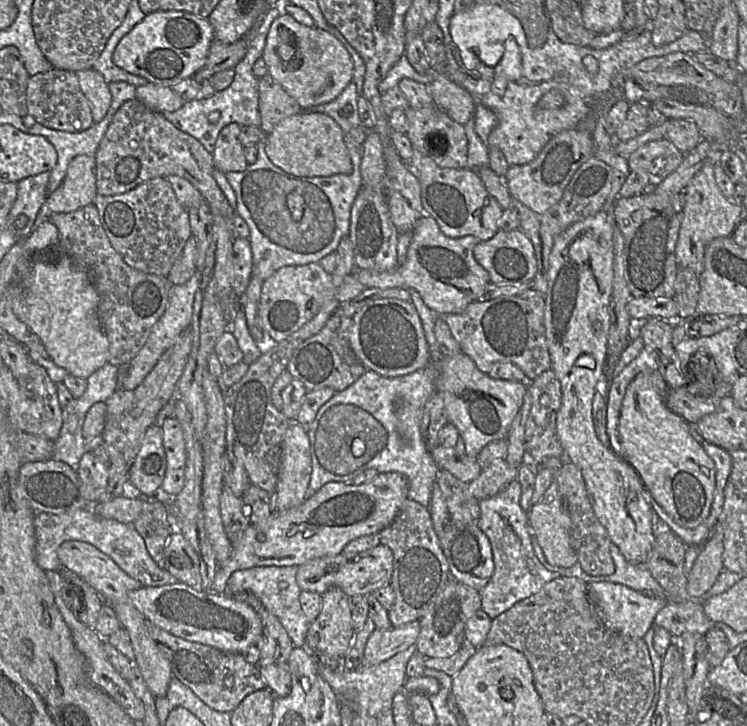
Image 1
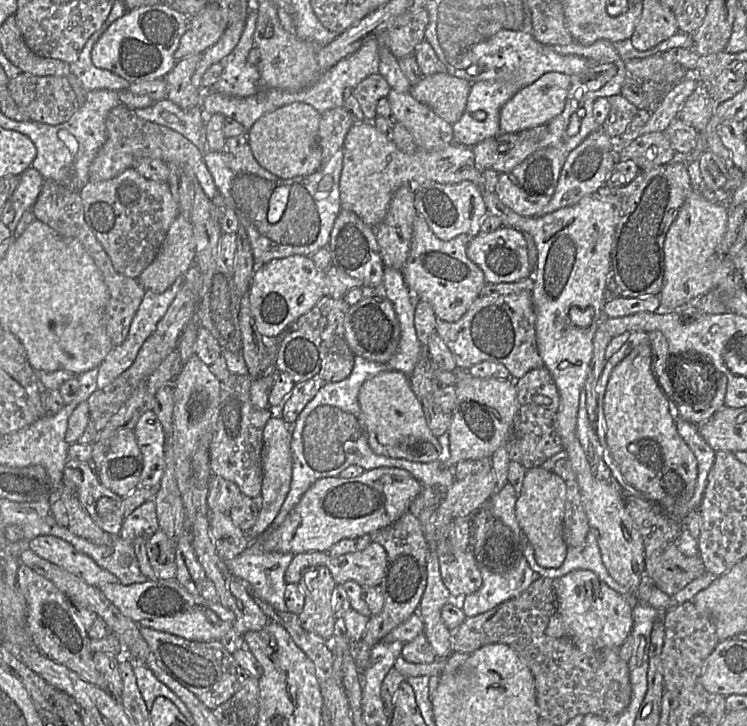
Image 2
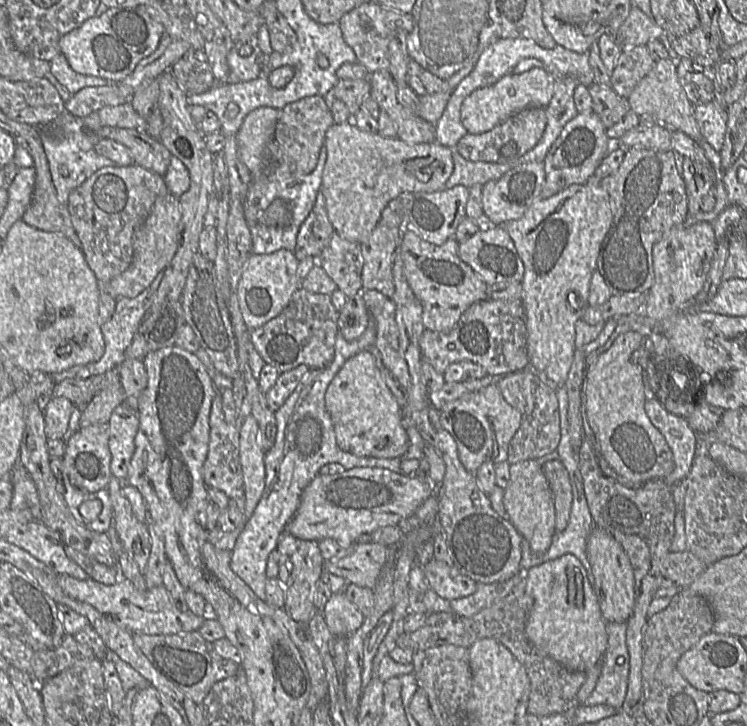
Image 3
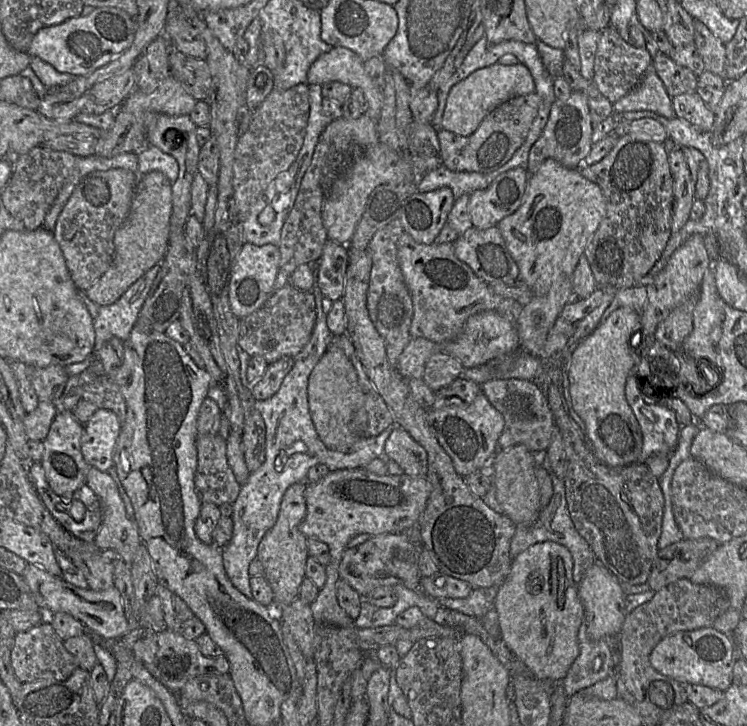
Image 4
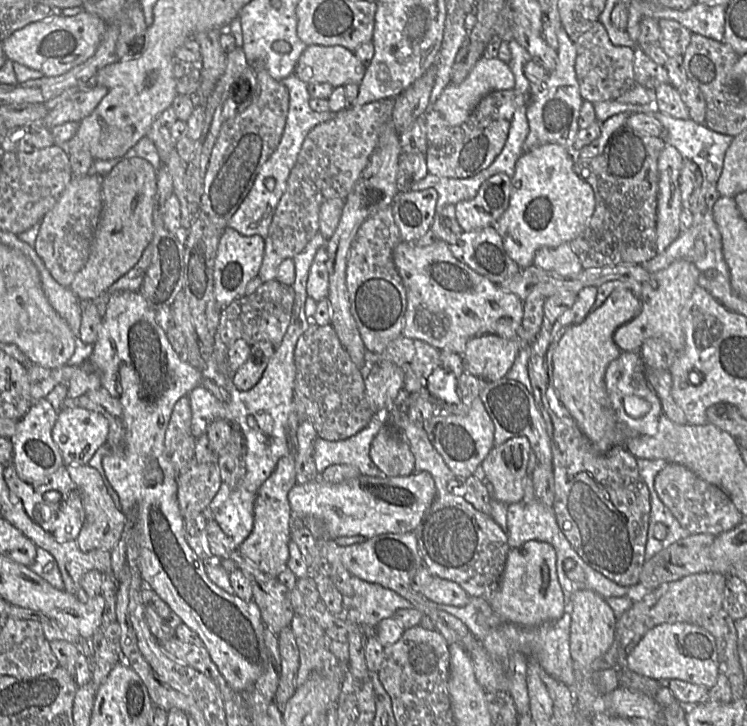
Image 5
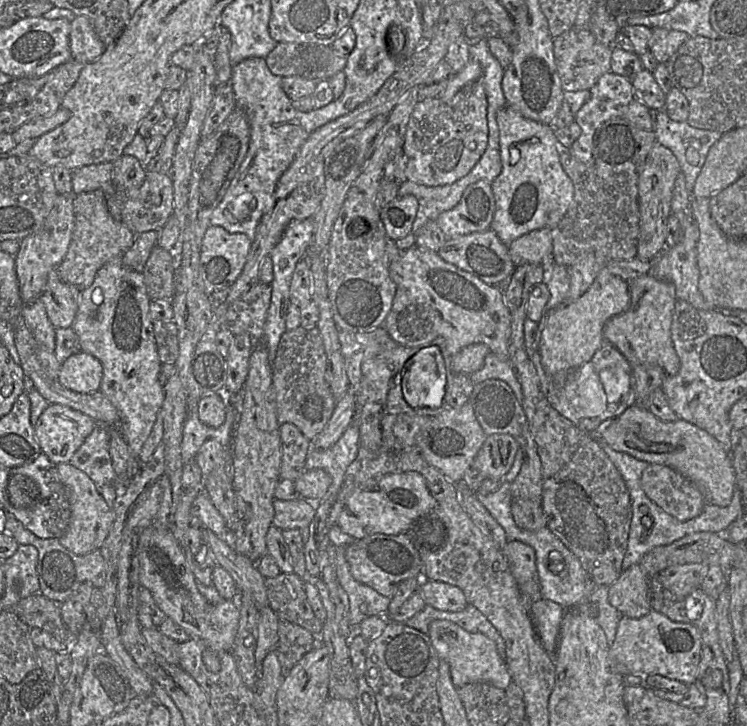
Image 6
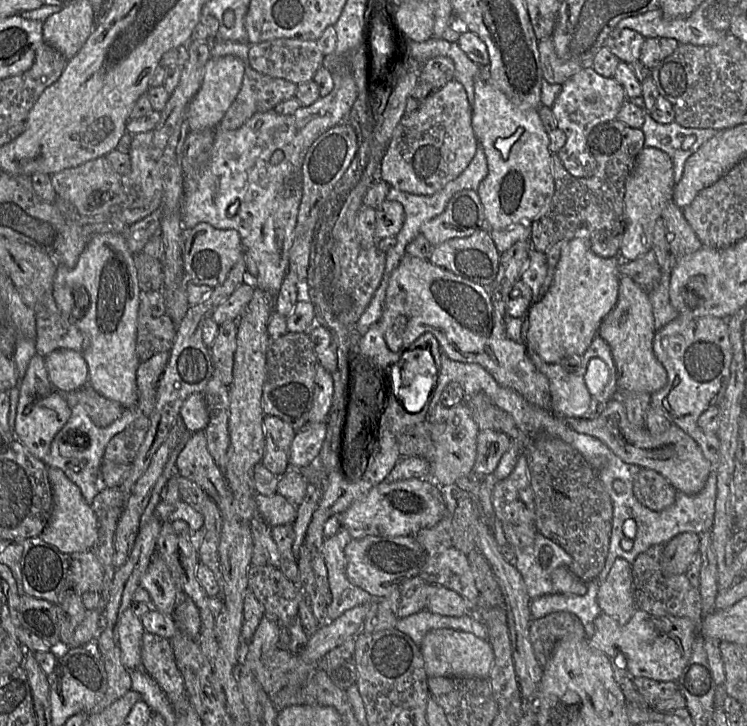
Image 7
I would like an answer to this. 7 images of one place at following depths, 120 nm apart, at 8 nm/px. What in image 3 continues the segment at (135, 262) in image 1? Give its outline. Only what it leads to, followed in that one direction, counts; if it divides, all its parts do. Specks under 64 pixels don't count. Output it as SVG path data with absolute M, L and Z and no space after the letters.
M134 164L101 168L71 192L67 203L71 221L99 283L108 283L130 266L135 231L149 216L156 198L167 194L162 176Z

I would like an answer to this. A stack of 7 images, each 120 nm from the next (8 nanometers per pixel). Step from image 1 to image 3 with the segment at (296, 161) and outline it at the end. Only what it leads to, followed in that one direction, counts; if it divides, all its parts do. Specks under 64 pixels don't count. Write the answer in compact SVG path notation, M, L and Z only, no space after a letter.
M272 107L255 109L237 132L239 157L252 175L261 175L264 170L265 149L273 138L279 113Z

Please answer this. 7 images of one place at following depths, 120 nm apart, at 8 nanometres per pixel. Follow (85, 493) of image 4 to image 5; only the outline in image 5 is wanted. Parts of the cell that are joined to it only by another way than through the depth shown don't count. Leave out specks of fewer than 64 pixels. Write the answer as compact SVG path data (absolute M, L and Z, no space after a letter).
M11 464L3 470L10 492L23 504L27 515L60 542L76 540L85 521L82 498L65 466L47 477L42 483L28 483L21 479Z

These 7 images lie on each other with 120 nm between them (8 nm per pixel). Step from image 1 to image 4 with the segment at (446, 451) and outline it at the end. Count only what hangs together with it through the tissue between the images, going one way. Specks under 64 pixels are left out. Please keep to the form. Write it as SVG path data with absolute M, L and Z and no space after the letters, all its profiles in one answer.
M349 338L333 339L308 381L308 404L315 429L332 450L346 452L360 439L379 435L395 423L393 414L364 371Z

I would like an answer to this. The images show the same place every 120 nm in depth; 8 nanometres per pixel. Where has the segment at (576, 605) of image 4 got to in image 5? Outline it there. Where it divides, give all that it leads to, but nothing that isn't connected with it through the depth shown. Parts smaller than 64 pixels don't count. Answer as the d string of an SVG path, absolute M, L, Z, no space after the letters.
M530 540L519 547L510 548L499 587L490 602L493 612L505 622L522 626L535 626L561 618L567 611L568 601L559 583L559 570L563 570L563 566L556 567L555 549L546 542Z

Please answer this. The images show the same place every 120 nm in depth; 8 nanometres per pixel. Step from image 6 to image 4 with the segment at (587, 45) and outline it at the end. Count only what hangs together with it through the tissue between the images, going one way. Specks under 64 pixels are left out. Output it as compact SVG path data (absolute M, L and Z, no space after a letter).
M607 27L600 31L600 39L594 57L592 81L600 93L614 104L635 89L651 68L652 63L653 57L650 53L629 44L615 29Z

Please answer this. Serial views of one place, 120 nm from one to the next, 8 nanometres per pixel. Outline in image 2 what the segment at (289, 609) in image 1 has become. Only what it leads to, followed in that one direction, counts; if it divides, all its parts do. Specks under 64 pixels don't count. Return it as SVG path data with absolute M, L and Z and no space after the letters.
M249 544L228 567L235 578L241 579L265 602L279 612L288 612L284 594L285 572L292 554L265 552Z

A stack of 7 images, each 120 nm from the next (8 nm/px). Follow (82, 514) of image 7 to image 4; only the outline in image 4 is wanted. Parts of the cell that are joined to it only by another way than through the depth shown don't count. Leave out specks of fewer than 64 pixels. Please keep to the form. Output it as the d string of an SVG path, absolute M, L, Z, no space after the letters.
M91 467L87 473L85 485L97 495L102 509L102 523L98 533L92 540L93 544L98 549L114 550L120 554L126 563L131 563L142 546L142 540L137 523L134 518L130 518L127 514L117 484L106 472Z

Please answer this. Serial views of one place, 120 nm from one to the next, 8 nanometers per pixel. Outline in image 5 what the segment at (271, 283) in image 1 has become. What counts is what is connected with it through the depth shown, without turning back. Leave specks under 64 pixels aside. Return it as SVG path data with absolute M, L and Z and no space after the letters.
M230 227L221 235L214 264L214 296L220 307L246 296L247 286L258 276L265 251L264 238L245 236Z

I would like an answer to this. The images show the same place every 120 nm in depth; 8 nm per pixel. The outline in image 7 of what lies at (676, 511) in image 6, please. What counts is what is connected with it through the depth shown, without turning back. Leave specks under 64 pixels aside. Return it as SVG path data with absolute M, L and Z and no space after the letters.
M641 468L633 481L633 493L637 500L654 511L670 507L677 492L664 476L652 469Z

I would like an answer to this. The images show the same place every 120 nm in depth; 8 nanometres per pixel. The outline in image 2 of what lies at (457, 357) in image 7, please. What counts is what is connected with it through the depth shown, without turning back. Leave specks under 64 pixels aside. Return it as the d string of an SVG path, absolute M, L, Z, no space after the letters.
M416 214L409 256L402 269L408 288L419 299L428 302L438 320L458 321L480 296L486 279L482 269L467 256L470 236L461 234L449 240L440 240L426 221Z

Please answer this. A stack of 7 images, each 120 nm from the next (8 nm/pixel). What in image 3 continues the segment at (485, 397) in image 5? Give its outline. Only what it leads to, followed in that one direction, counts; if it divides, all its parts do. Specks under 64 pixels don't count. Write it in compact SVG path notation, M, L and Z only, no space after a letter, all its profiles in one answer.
M532 369L506 374L497 382L497 386L507 403L521 416L520 426L508 447L507 462L514 464L525 460L537 460L556 451L561 440L556 390Z

